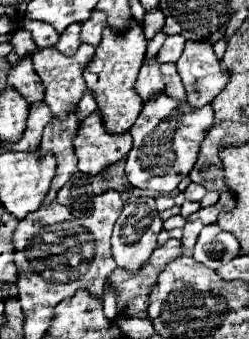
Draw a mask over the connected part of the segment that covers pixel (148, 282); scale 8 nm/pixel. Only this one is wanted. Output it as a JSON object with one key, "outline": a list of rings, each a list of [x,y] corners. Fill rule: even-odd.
{"outline":[[[159,245],[137,273],[131,275],[125,269],[115,269],[109,275],[109,281],[119,291],[119,313],[127,317],[147,317],[149,295],[157,281],[157,275],[165,269],[169,261],[173,261],[181,253],[181,245]]]}

